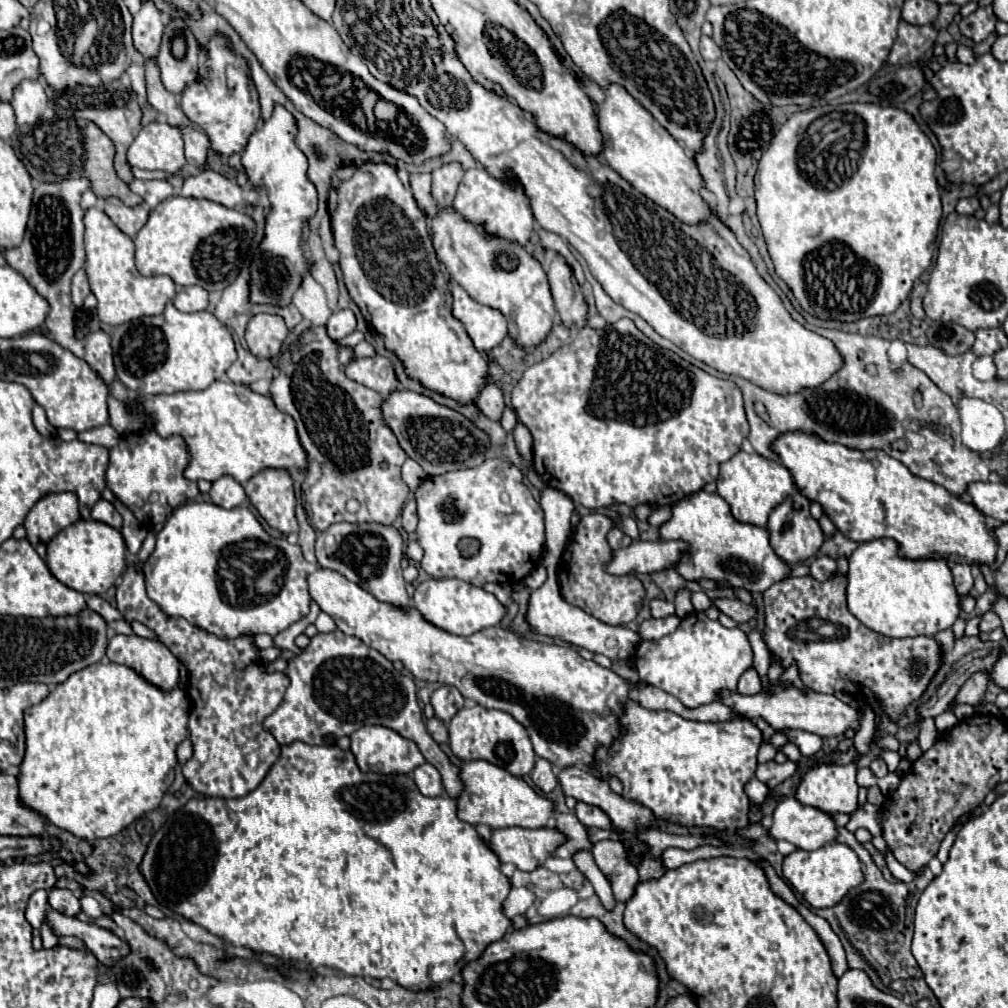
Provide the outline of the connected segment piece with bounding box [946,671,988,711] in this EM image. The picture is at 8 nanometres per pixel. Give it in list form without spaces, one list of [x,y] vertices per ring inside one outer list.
[[[974,673],[962,687],[960,691],[956,693],[956,697],[952,699],[952,703],[948,705],[946,711],[952,711],[954,705],[978,705],[984,701],[984,693],[986,693],[986,685],[988,685],[988,673]]]

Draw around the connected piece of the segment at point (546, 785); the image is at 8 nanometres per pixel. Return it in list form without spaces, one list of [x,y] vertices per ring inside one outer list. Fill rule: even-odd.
[[[538,759],[538,761],[536,761],[536,767],[532,769],[530,777],[532,777],[534,785],[536,785],[538,789],[542,789],[544,793],[550,793],[550,791],[558,785],[556,775],[554,775],[554,771],[552,771],[552,765],[550,765],[546,759]]]

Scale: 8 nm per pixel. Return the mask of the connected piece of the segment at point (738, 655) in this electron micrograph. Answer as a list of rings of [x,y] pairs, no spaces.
[[[690,613],[682,619],[680,627],[658,641],[642,641],[634,655],[634,667],[640,675],[640,679],[652,687],[658,687],[676,699],[680,699],[688,709],[696,709],[702,705],[708,705],[712,701],[722,701],[722,691],[736,691],[736,683],[740,675],[752,667],[752,647],[744,631],[738,627],[726,629],[720,625],[720,621],[712,621],[706,617],[706,613]]]

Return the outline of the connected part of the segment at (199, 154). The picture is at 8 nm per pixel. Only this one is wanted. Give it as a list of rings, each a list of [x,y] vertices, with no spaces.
[[[176,125],[178,129],[182,129],[182,137],[184,137],[184,153],[186,153],[186,161],[200,167],[206,161],[206,151],[208,151],[208,137],[202,131],[196,131],[188,125]]]

